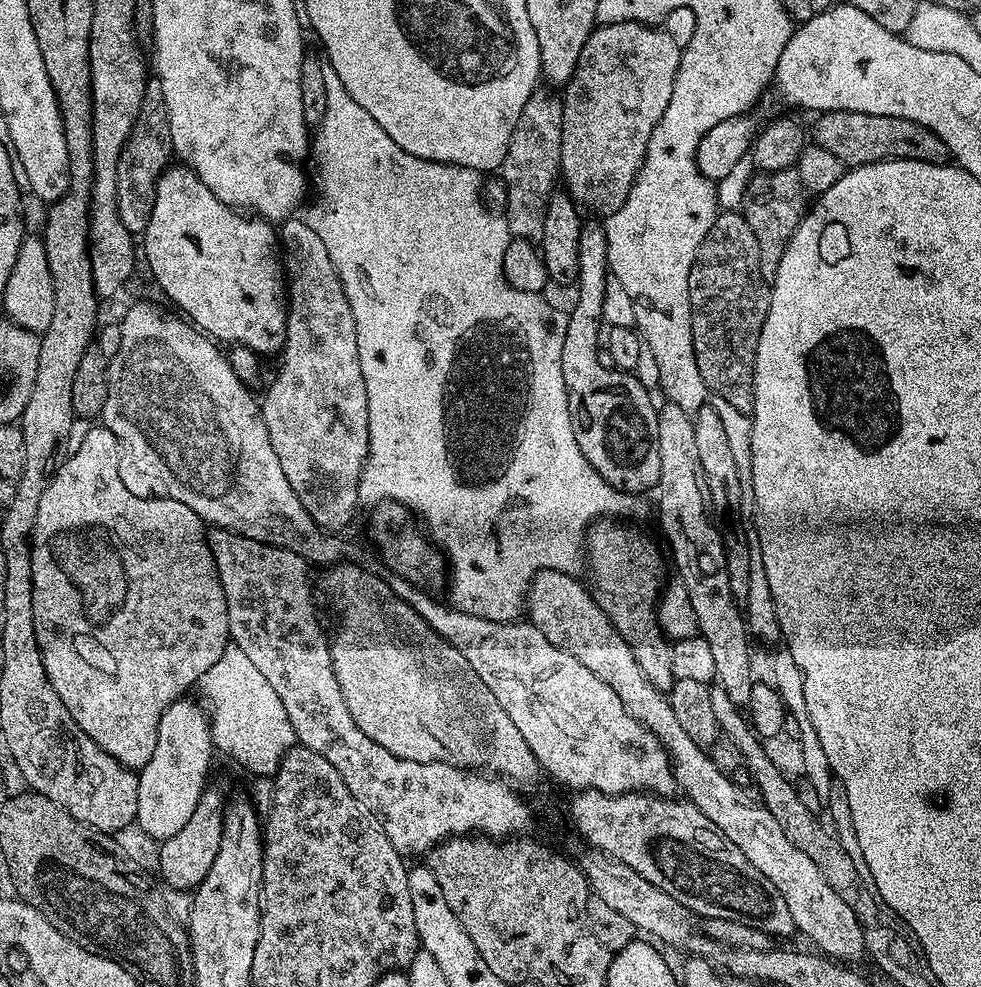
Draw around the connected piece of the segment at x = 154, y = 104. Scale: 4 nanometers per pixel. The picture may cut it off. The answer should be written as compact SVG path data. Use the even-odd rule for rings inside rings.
M158 90L149 91L141 106L140 116L137 117L129 140L123 148L118 168L119 214L122 225L133 234L142 234L146 226L150 226L150 214L154 214L156 184L160 181L160 175L170 166L171 160L168 159L173 159L173 156L164 95Z

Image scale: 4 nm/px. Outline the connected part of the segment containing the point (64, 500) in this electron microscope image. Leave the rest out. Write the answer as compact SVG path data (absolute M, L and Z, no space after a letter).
M93 426L90 434L82 438L82 446L78 450L67 453L57 468L52 480L46 486L46 494L42 494L42 502L38 502L38 518L34 518L32 531L32 577L34 578L34 634L38 638L38 646L42 654L42 662L54 690L58 690L58 698L70 710L74 722L84 733L106 754L119 760L122 766L139 770L154 758L154 746L158 742L158 722L162 722L162 714L174 701L181 699L188 687L199 685L202 674L222 658L222 654L230 647L228 635L228 607L226 594L222 590L220 575L216 569L216 559L212 556L212 548L208 544L208 532L202 518L190 510L190 506L182 506L182 502L172 500L168 496L135 496L126 490L120 477L120 444L103 426Z

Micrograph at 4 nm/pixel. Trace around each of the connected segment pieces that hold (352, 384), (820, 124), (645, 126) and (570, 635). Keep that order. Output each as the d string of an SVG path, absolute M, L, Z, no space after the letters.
M289 218L283 221L278 228L278 244L282 249L282 267L290 281L286 288L290 299L287 301L288 329L282 349L284 361L281 362L280 373L277 374L276 381L269 386L264 400L262 396L262 411L266 430L270 434L270 446L274 446L274 454L278 454L278 458L282 462L282 474L286 474L286 482L290 482L290 490L294 490L294 494L298 494L298 502L302 502L306 514L310 514L310 518L314 518L314 522L318 522L318 526L322 529L344 530L340 528L346 527L351 522L352 515L356 512L356 504L361 503L360 478L363 476L364 466L368 462L368 443L370 442L366 382L362 382L362 366L358 362L358 338L354 330L354 314L350 310L350 302L346 298L334 262L330 262L330 254L326 254L326 246L322 242L322 238L318 238L318 234L314 234L314 230L310 230L310 226L304 219Z
M826 112L815 117L814 142L834 154L845 166L873 164L883 160L925 160L931 164L949 163L946 142L917 120L903 120L882 114Z
M628 20L599 25L582 48L578 66L563 93L561 177L567 191L577 203L609 216L625 204L633 182L644 164L654 126L660 124L669 105L680 65L682 46L660 26Z
M546 568L537 572L528 585L527 619L538 630L542 630L542 634L546 634L554 646L566 650L566 654L574 654L574 658L578 658L586 670L598 674L598 678L602 678L602 682L606 682L606 686L610 686L610 690L622 698L626 714L633 716L659 738L672 759L672 772L677 785L685 792L683 795L742 850L755 869L760 870L777 887L786 900L795 931L799 935L809 936L823 955L837 962L852 962L848 960L865 955L864 927L858 922L854 910L850 910L850 906L838 898L834 886L822 878L822 870L818 870L818 866L814 866L814 862L810 862L810 858L806 858L806 854L798 850L798 846L790 842L786 834L782 834L778 818L774 818L774 814L770 814L770 810L759 803L751 804L741 785L723 776L712 765L711 755L690 740L674 718L669 697L645 678L630 646L620 637L610 618L596 605L595 595L585 588L560 568Z

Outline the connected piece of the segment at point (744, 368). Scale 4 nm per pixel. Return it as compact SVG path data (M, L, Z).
M721 211L710 226L692 263L688 293L694 354L702 382L725 405L751 413L758 338L770 310L772 289L770 282L762 278L754 230L739 211Z

